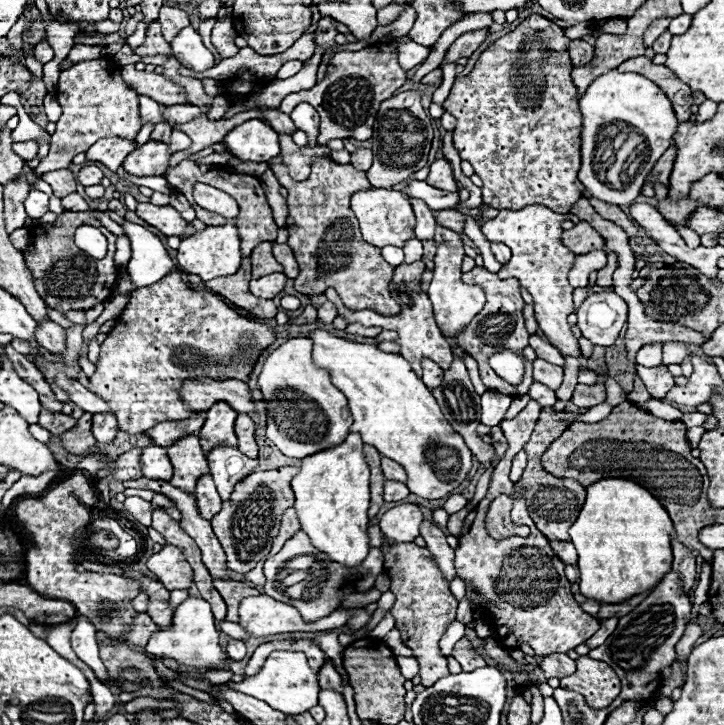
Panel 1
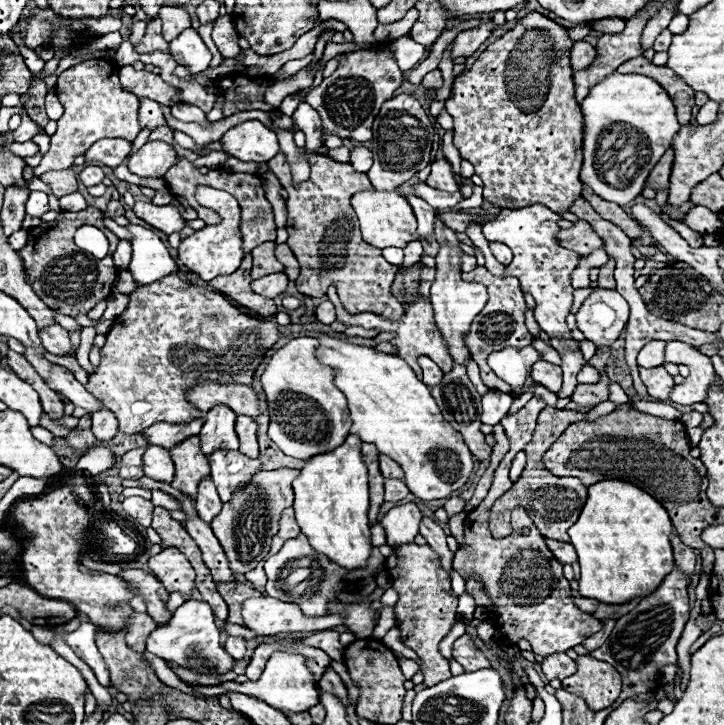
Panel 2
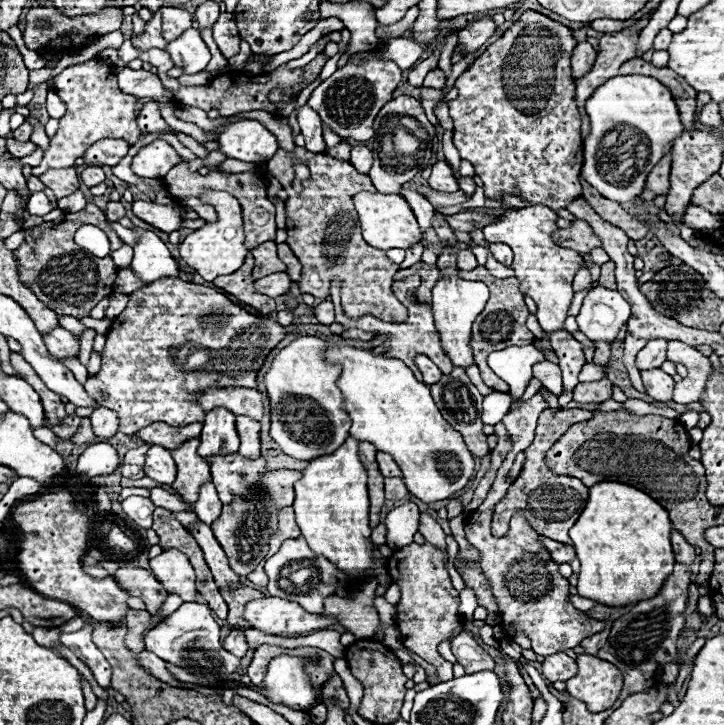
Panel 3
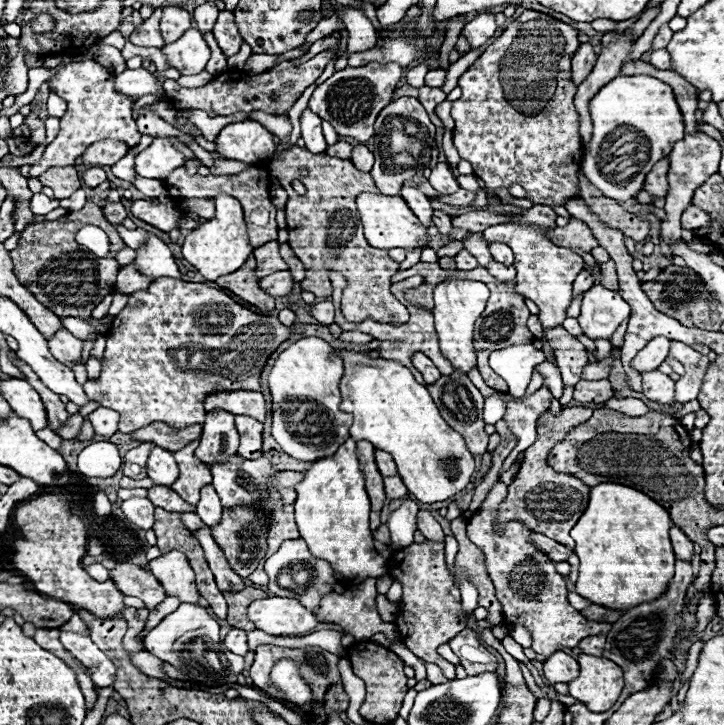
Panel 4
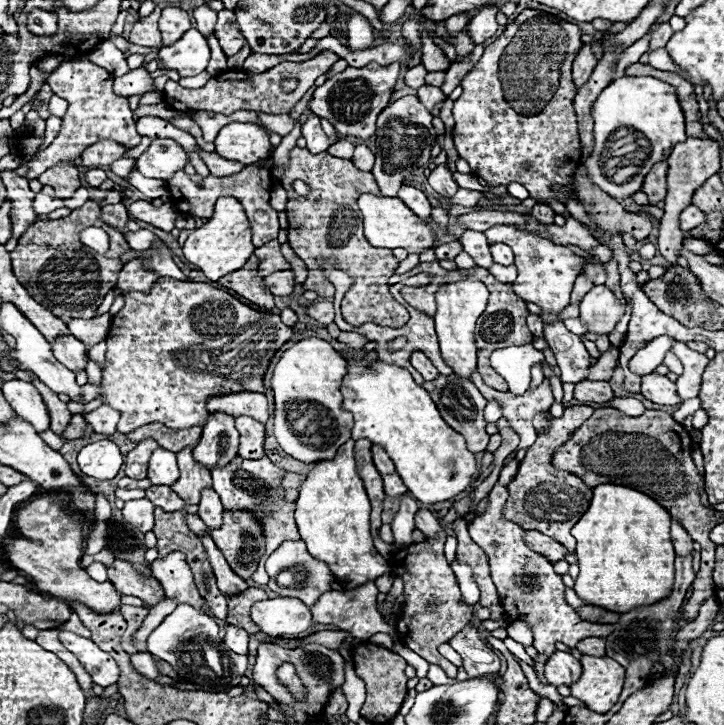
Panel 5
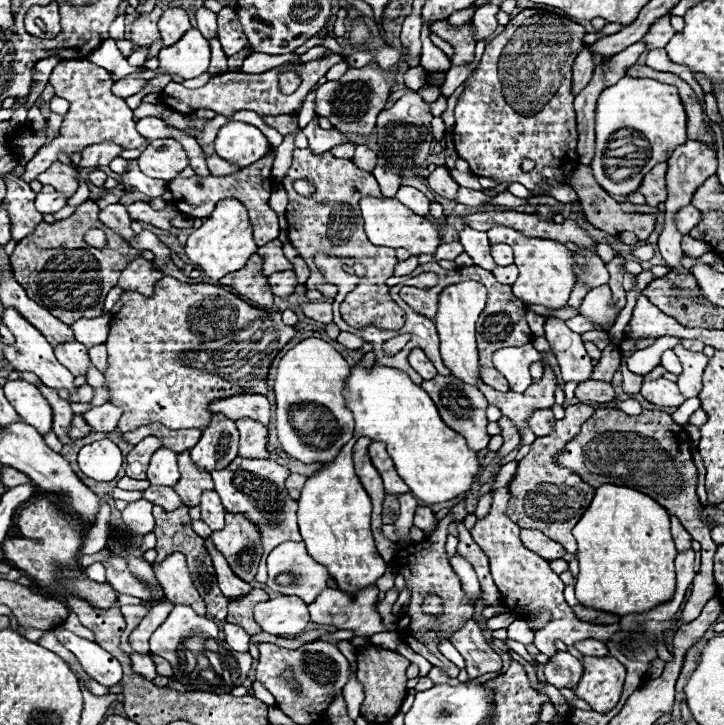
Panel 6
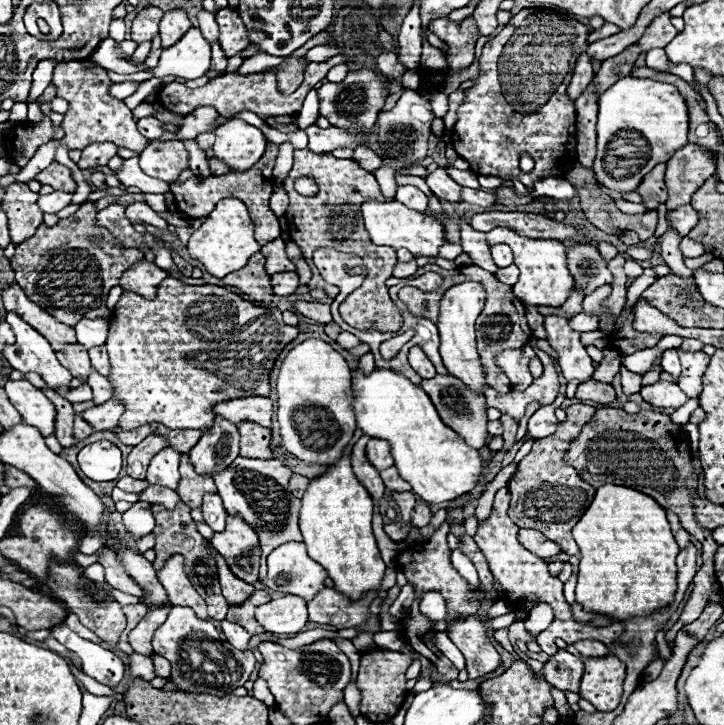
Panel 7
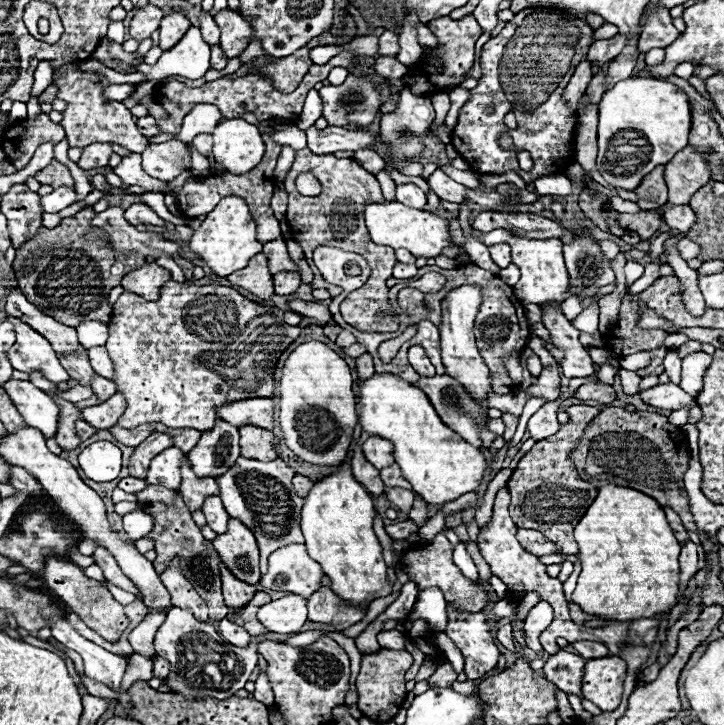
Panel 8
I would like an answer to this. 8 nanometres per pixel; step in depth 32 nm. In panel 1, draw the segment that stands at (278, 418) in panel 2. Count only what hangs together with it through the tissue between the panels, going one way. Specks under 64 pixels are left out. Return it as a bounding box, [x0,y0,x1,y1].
[258,338,352,458]

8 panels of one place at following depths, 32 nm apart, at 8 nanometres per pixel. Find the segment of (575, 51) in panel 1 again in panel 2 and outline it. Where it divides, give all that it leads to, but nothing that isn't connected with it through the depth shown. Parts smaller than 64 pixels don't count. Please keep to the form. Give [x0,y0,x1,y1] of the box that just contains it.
[570,40,596,70]

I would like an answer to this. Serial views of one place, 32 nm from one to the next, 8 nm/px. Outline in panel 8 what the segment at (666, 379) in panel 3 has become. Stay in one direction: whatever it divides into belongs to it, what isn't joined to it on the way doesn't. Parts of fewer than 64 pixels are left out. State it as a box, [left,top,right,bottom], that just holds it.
[640,382,692,410]

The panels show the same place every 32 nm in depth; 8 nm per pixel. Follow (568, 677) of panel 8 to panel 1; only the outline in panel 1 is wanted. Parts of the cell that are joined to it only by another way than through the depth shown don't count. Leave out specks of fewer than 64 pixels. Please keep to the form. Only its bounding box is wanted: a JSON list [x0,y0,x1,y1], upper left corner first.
[540,654,576,678]

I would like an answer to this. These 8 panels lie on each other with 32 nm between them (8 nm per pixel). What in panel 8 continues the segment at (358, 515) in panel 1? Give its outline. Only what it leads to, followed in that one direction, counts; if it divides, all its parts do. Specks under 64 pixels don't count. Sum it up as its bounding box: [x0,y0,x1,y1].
[300,460,392,606]

